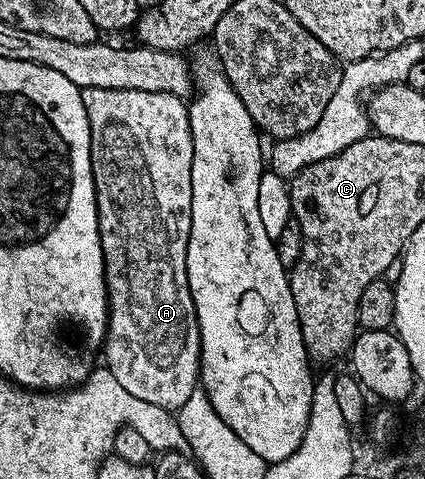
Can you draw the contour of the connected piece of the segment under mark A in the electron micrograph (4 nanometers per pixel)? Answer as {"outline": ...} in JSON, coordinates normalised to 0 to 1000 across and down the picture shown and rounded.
{"outline":[[[200,182],[191,192],[212,261],[216,370],[226,395],[235,511],[245,528],[245,570],[249,572],[254,664],[245,764],[264,779],[264,787],[273,787],[273,795],[282,795],[282,804],[292,804],[292,812],[301,812],[301,820],[311,820],[311,829],[329,829],[329,837],[348,837],[355,846],[376,846],[386,854],[416,860],[419,852],[433,846],[433,837],[442,837],[442,829],[452,829],[452,820],[468,814],[475,770],[471,687],[438,568],[442,495],[452,478],[452,328],[456,326],[447,236],[431,207],[395,194],[339,194],[320,186],[216,186],[214,182]]]}

